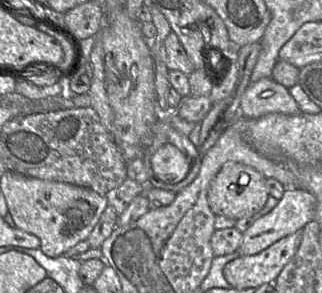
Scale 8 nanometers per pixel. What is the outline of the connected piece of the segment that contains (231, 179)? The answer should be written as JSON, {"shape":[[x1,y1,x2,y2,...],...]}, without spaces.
{"shape":[[228,161,212,180,207,199,214,215,223,215,238,220,256,215,264,207,269,196,266,177,263,174,251,166]]}

